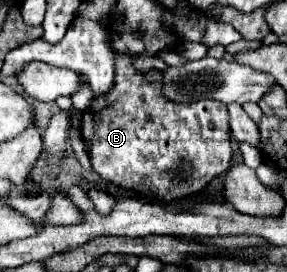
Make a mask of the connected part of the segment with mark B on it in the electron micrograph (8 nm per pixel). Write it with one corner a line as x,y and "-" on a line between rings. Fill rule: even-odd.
121,54
113,62
113,88
107,94
93,96
81,114
81,136
87,142
89,160
105,182
169,203
203,192
213,178
229,170
233,148
231,136
227,138
231,128
225,104
211,100
185,106
169,104
161,96
161,74
157,70
149,76
139,74
131,66
129,56
-
181,160
191,164
191,171
186,175
177,173

